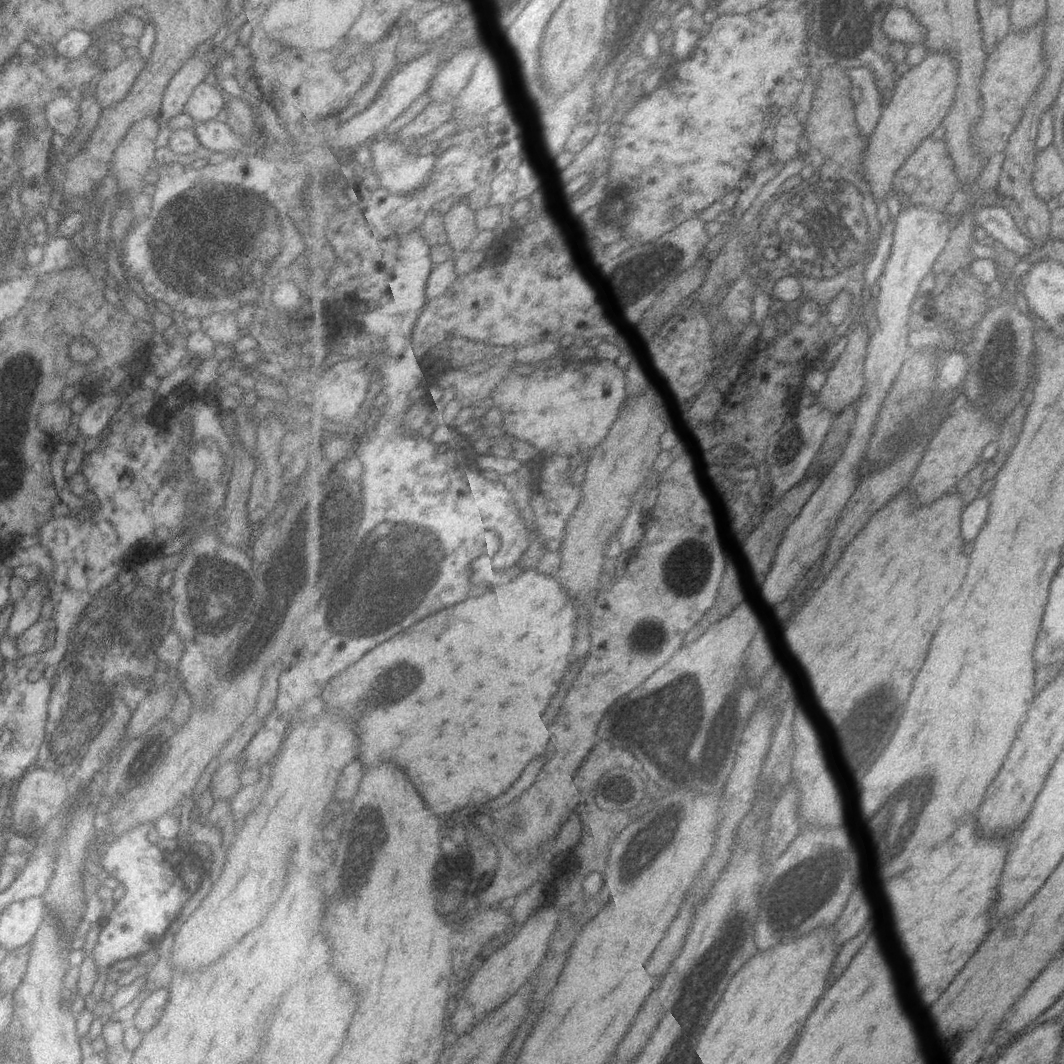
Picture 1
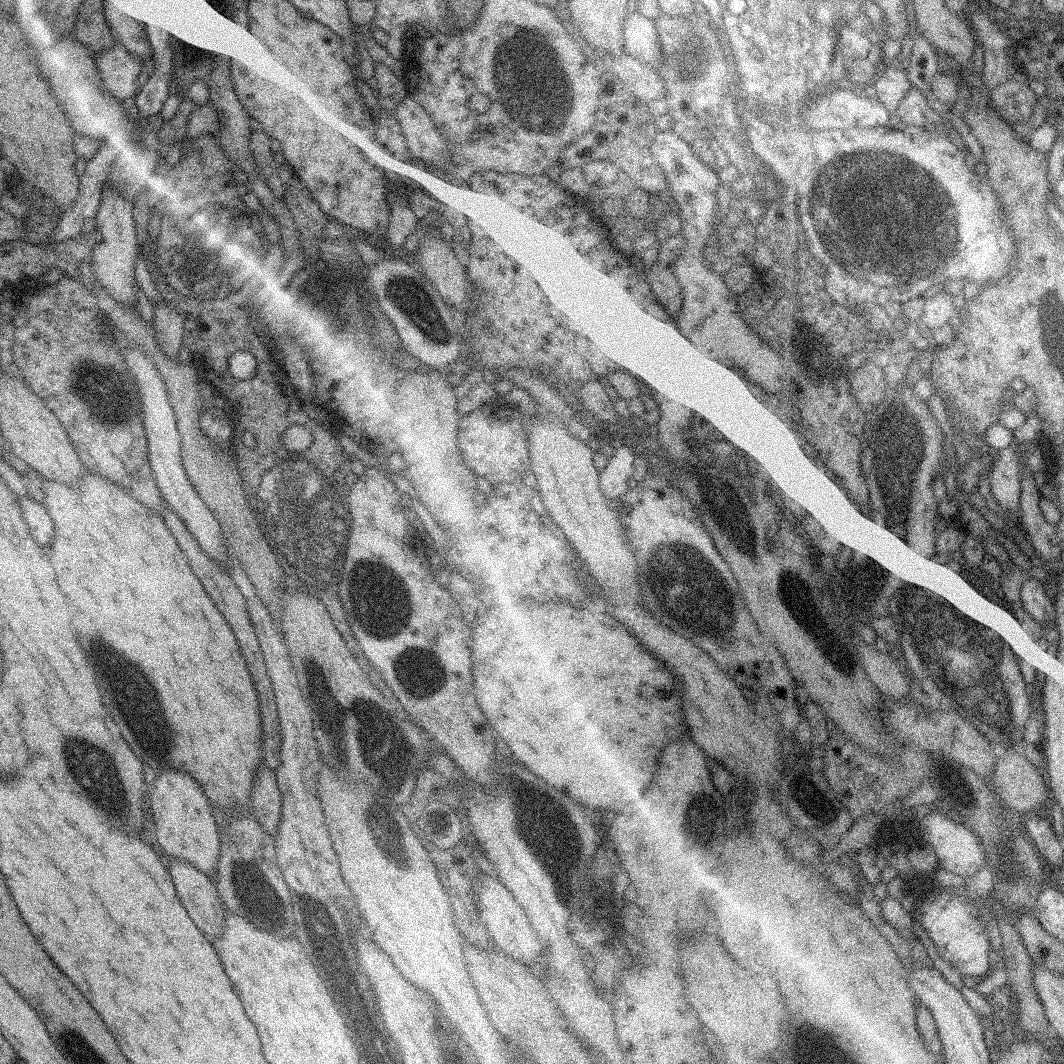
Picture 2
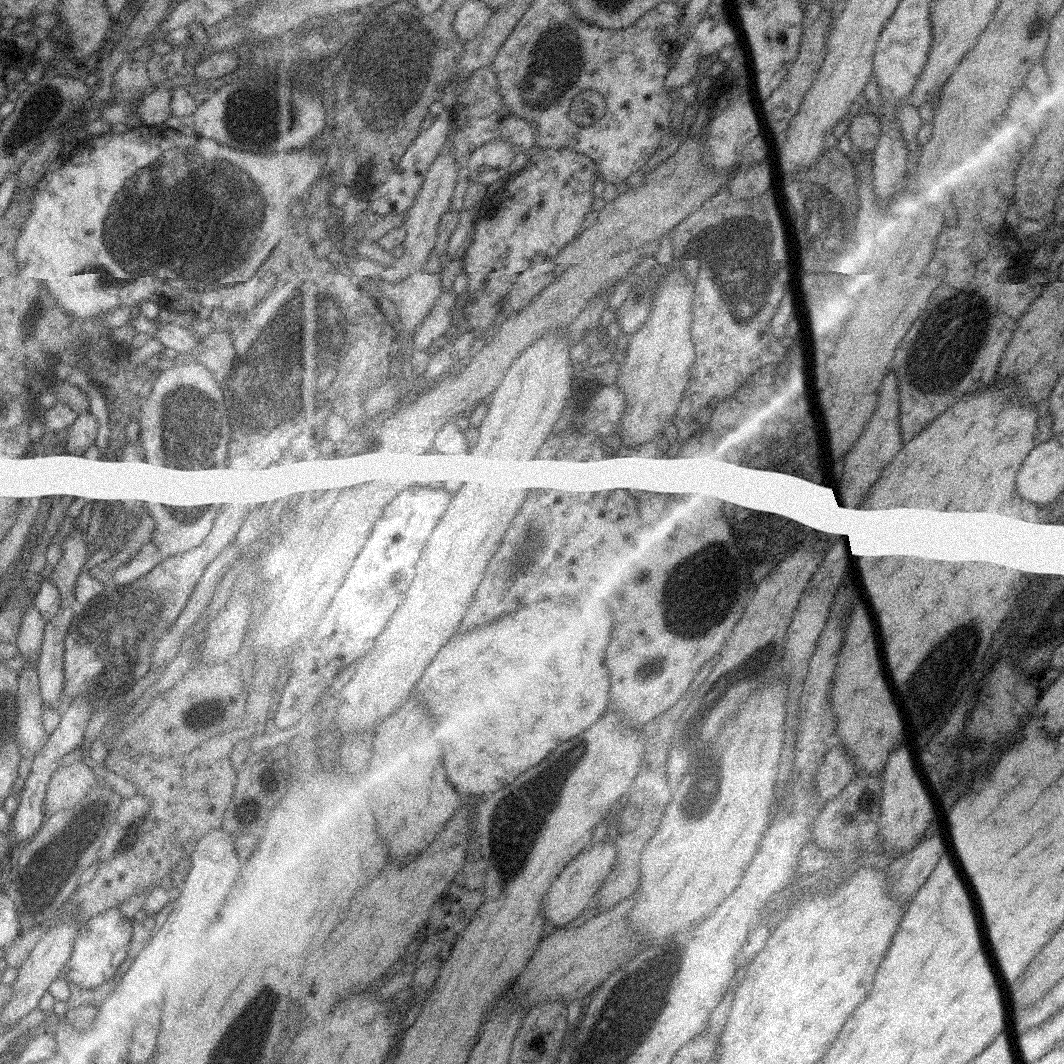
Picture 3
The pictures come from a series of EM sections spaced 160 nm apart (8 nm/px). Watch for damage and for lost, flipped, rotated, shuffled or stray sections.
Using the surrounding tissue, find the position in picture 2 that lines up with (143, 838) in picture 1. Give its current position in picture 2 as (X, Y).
(927, 842)

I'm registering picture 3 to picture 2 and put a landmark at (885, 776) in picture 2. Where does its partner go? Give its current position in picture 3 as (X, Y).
(184, 783)

